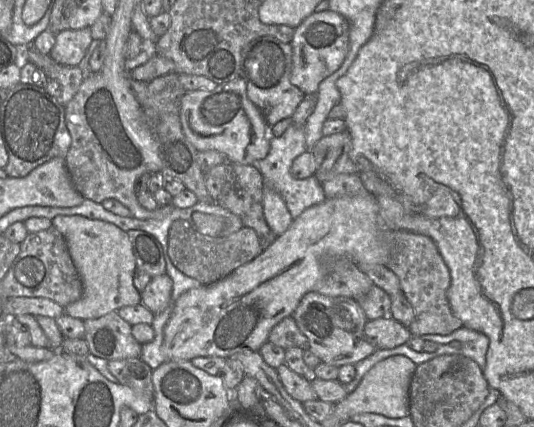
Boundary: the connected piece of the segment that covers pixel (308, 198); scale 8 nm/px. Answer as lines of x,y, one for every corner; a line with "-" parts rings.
292,124
283,135
271,136
268,155
254,163
261,172
264,186
281,195
293,219
298,218
306,209
320,204
326,199
322,183
314,175
305,179
296,179
291,175
293,161
307,150
305,126

